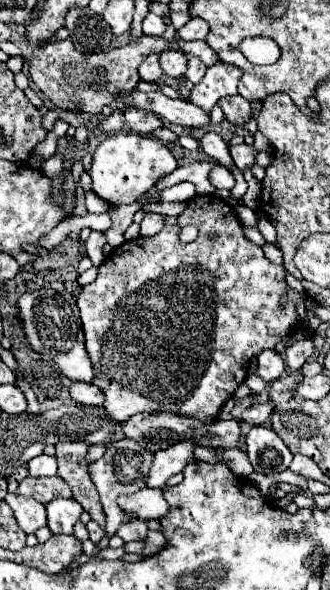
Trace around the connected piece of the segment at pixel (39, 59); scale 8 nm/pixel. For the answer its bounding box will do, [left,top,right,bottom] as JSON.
[28,36,170,114]

